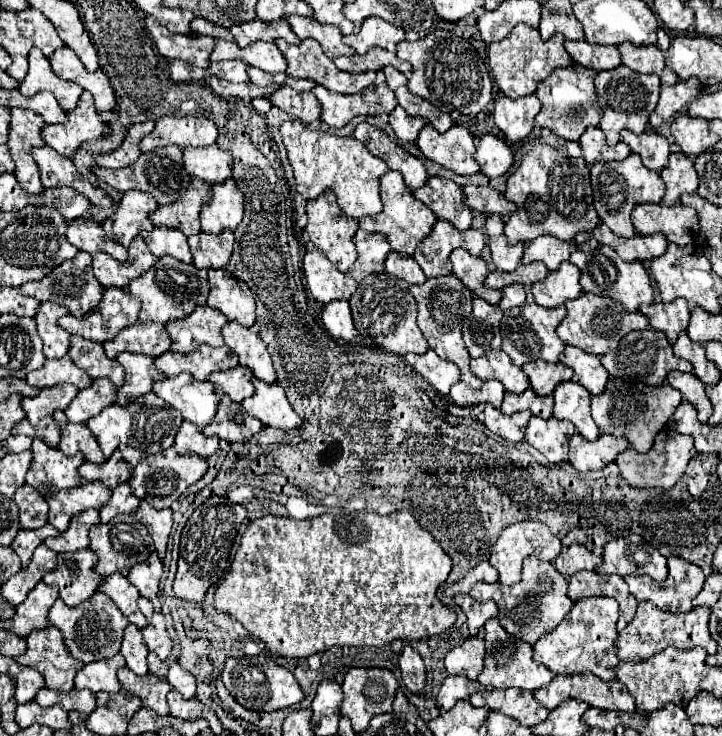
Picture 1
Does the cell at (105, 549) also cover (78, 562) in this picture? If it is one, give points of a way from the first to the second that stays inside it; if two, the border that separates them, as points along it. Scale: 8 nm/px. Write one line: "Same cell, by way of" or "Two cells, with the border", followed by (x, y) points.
Two cells, with the border (88, 547), (98, 557), (98, 561), (94, 566), (94, 572), (103, 579)

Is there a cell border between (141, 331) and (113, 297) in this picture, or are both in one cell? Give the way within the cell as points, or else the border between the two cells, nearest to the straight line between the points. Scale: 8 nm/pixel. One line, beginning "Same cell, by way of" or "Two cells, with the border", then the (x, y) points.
Two cells, with the border (103, 343), (113, 340), (118, 335), (118, 332), (122, 330), (122, 328), (127, 328), (128, 326), (131, 326), (132, 324), (135, 324), (138, 321)

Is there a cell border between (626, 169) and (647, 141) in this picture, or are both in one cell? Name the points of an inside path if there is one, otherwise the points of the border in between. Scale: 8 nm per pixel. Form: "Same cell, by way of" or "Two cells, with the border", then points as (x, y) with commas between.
Two cells, with the border (631, 152), (635, 152), (642, 158), (646, 168), (660, 173)

